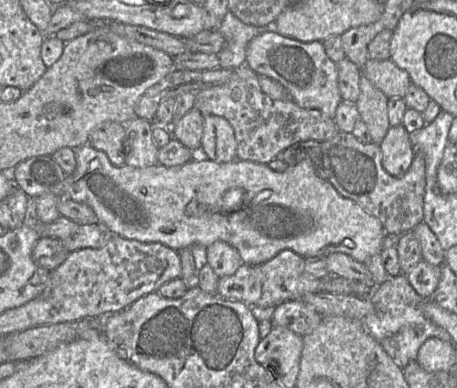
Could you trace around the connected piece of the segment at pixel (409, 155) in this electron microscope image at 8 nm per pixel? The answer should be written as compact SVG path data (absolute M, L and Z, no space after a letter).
M402 125L391 126L379 146L383 168L394 177L402 177L415 156L410 134Z

